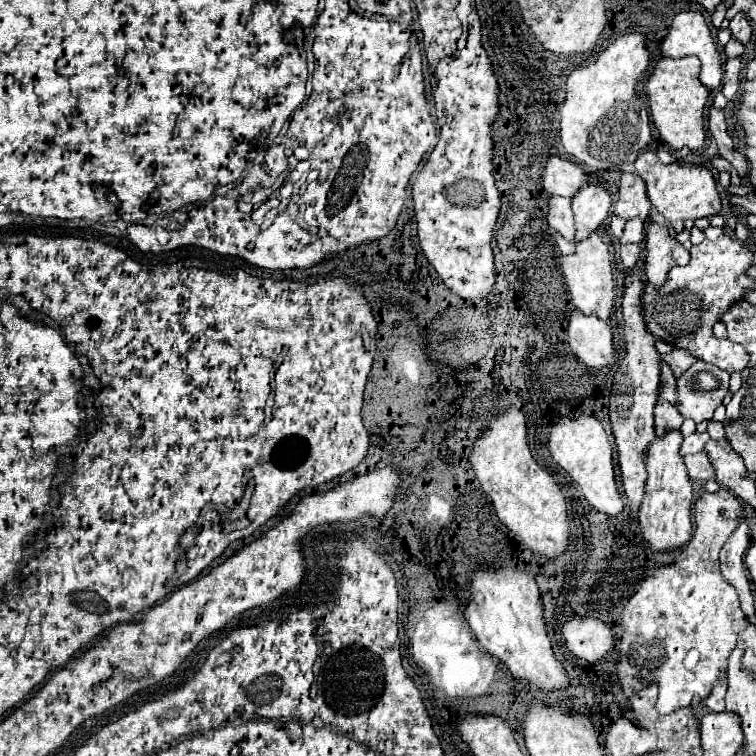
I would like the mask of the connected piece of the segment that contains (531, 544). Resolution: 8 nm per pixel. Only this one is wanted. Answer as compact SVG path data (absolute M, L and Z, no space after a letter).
M509 407L497 415L487 429L475 439L467 455L471 469L475 471L481 489L489 495L497 517L507 525L517 541L525 543L533 553L545 555L549 559L559 557L569 543L569 521L565 499L555 483L555 479L541 469L531 455L529 471L529 445L525 417L519 409Z

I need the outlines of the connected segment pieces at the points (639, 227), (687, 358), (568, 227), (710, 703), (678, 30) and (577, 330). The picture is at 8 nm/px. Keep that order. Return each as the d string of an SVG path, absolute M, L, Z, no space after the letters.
M639 217L627 221L625 229L623 229L623 235L619 237L619 243L625 245L625 243L641 243L643 241L643 221Z
M675 349L669 355L661 355L661 359L671 367L675 377L679 377L683 371L687 371L687 367L691 367L697 361L689 351L683 351L683 349Z
M554 196L549 199L547 223L549 223L549 227L559 231L567 240L577 242L575 239L575 222L570 198Z
M721 677L713 689L713 693L705 699L705 707L713 713L725 711L725 691L727 691L727 677Z
M683 11L677 13L671 21L671 27L665 35L665 39L661 41L661 53L665 57L687 57L687 55L695 55L701 61L701 73L699 73L699 81L709 89L709 91L717 91L721 87L721 79L723 79L723 63L721 63L721 53L715 45L715 39L705 23L705 17L701 11Z
M573 311L567 323L567 337L573 353L589 367L603 369L615 357L609 325L597 315Z

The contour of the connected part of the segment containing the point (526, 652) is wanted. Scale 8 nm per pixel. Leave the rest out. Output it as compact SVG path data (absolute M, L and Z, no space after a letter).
M513 567L477 569L469 579L471 597L465 609L465 619L477 637L477 641L495 657L507 663L513 675L523 675L523 681L549 691L563 691L569 685L569 677L561 663L553 657L551 643L543 623L541 593L535 577L527 571Z

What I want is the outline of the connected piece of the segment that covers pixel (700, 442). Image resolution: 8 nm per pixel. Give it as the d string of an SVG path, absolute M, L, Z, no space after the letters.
M693 433L693 435L689 435L689 437L683 439L679 453L683 457L689 455L689 453L699 453L699 451L703 451L703 447L705 447L707 441L709 441L709 433Z

